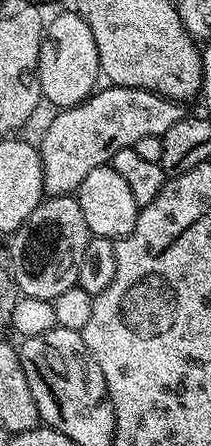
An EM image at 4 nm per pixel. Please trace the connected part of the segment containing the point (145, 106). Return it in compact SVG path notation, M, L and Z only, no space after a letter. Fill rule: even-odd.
M113 84L105 88L107 90L99 89L80 104L59 109L55 113L58 115L47 124L42 142L37 143L44 172L42 188L47 195L73 195L95 168L109 166L116 152L134 146L143 136L161 138L176 120L184 117L183 103L170 98L140 88Z

